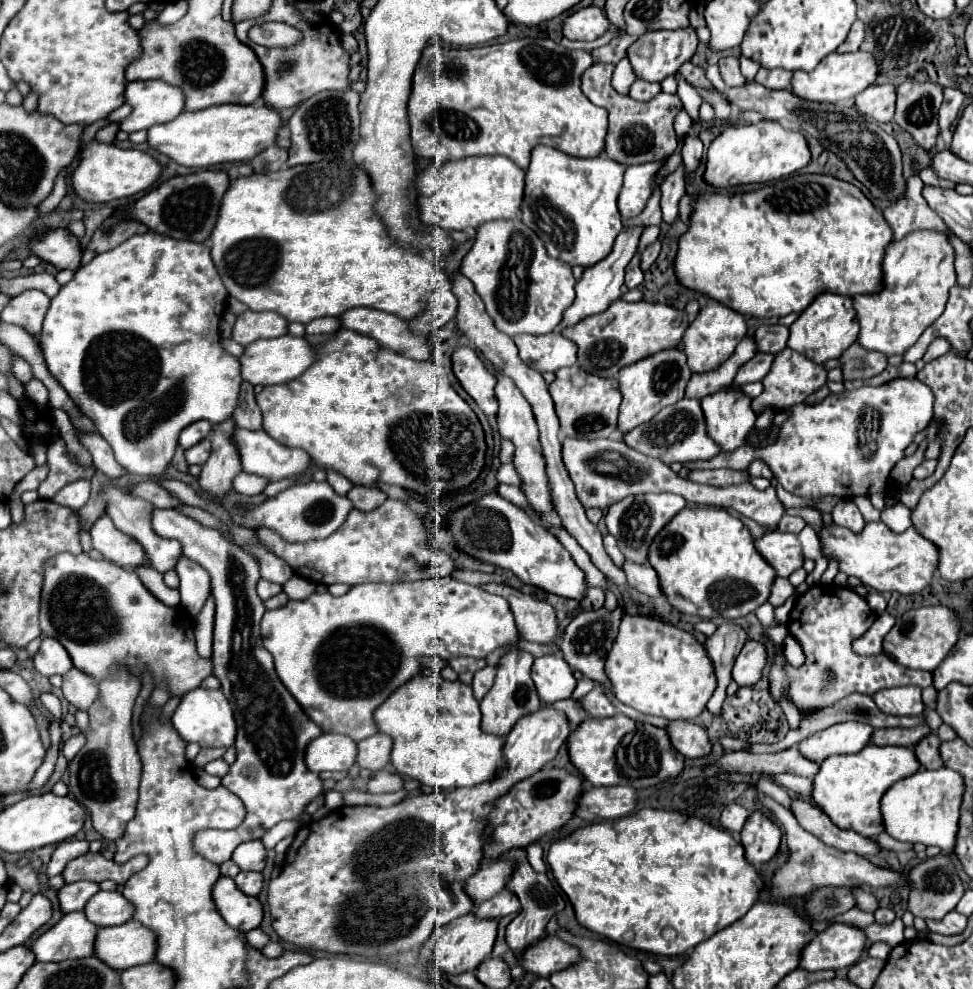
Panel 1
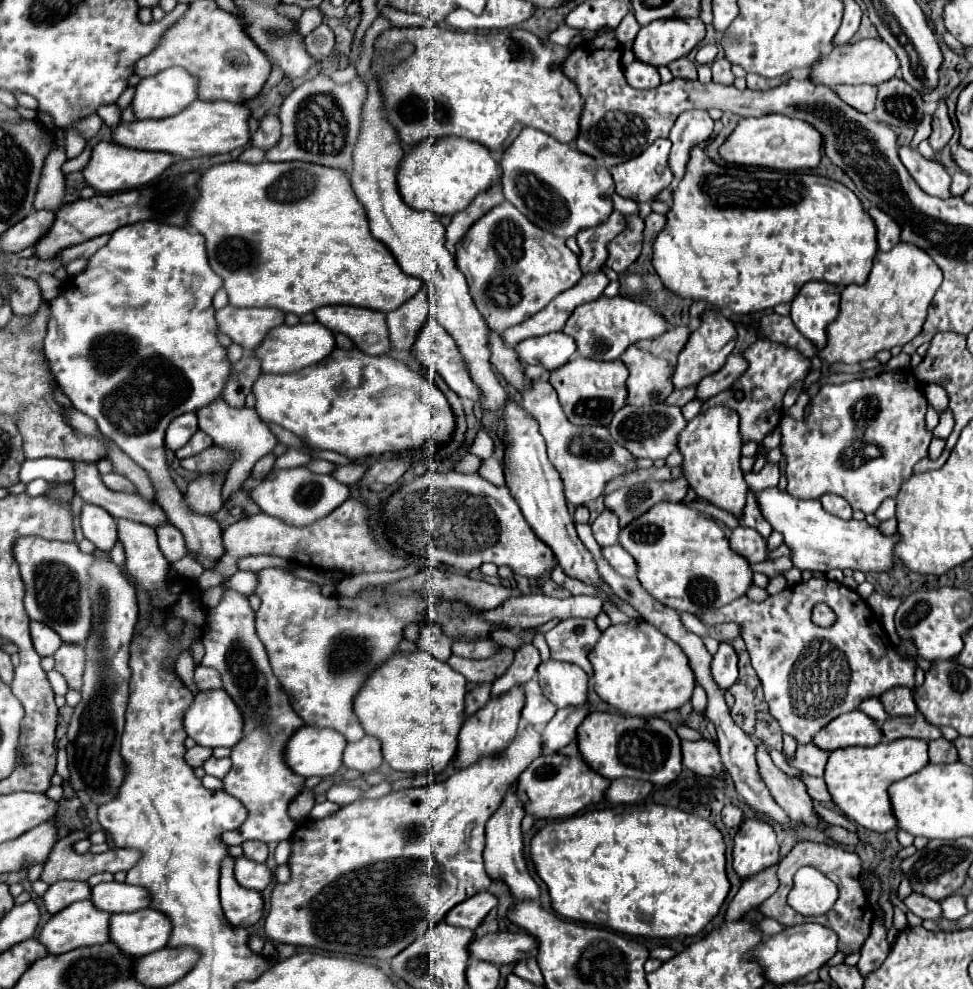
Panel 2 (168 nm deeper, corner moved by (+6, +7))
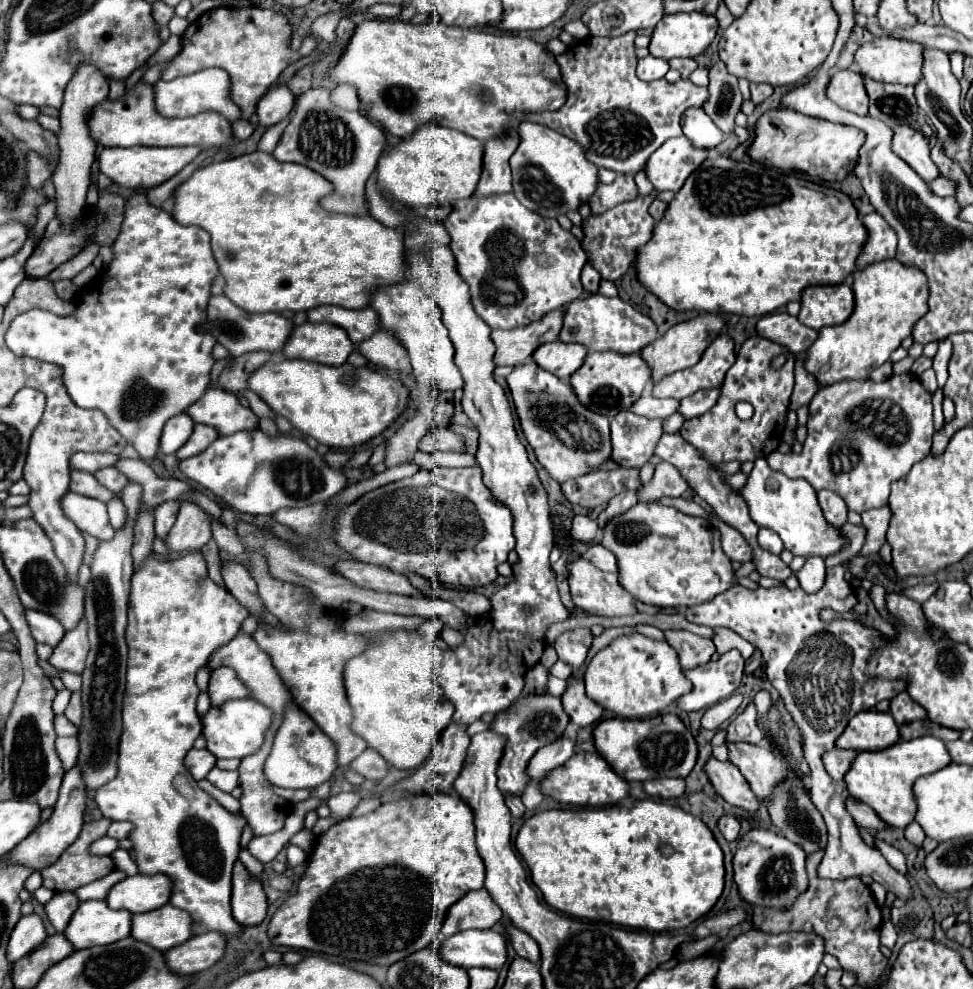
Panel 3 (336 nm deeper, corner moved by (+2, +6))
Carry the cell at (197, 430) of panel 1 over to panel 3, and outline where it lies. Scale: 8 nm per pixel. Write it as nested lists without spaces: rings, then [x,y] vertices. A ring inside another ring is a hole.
[[[176,414],[172,416],[162,430],[162,438],[160,438],[160,450],[164,454],[174,454],[186,440],[188,434],[192,434],[192,418],[188,418],[188,414]]]

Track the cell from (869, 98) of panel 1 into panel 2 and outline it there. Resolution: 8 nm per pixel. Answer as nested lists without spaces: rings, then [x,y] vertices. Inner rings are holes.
[[[840,85],[836,87],[836,93],[844,103],[852,105],[856,111],[872,113],[876,107],[878,87],[876,85],[852,85],[852,87]]]

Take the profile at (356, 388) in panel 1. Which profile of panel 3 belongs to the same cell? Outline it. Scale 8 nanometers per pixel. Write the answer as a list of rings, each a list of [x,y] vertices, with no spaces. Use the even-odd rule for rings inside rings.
[[[276,358],[272,362],[262,364],[258,370],[250,374],[248,388],[256,392],[276,414],[288,418],[292,426],[298,428],[300,432],[316,438],[320,444],[328,448],[344,448],[344,450],[360,446],[370,438],[378,436],[400,416],[400,412],[408,404],[408,390],[402,386],[402,382],[392,380],[386,374],[374,372],[372,368],[354,368],[350,364],[332,368],[332,366],[324,366],[308,360],[292,360],[292,358]]]

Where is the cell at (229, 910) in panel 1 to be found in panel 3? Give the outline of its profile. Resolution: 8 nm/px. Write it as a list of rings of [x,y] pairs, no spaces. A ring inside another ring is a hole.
[[[238,860],[232,876],[232,916],[240,926],[256,926],[264,920],[268,900],[262,884]]]

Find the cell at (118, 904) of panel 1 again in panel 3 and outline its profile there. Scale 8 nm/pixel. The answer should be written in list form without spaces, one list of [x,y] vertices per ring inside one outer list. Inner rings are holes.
[[[134,874],[114,884],[108,892],[108,906],[136,912],[162,908],[172,894],[172,880],[164,874]]]

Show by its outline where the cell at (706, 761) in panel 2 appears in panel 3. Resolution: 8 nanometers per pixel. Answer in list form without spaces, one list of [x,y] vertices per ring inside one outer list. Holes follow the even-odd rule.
[[[710,758],[704,766],[712,786],[716,792],[730,804],[746,812],[758,810],[758,798],[752,794],[750,784],[742,776],[742,772],[732,762],[718,762],[716,758]]]

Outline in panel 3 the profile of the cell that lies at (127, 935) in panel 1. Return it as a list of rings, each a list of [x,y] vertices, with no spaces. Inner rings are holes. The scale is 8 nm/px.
[[[172,904],[154,912],[134,914],[132,936],[166,952],[192,938],[192,916]]]

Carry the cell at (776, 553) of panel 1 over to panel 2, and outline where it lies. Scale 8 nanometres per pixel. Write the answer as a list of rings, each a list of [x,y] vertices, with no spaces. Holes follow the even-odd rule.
[[[744,525],[736,527],[730,535],[730,545],[736,553],[746,557],[750,563],[762,563],[768,559],[766,539],[756,533],[756,529],[748,529]]]

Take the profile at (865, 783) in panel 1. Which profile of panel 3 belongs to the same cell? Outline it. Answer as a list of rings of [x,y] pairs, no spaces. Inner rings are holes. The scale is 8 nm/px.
[[[924,736],[914,740],[898,740],[894,746],[878,752],[858,752],[852,762],[852,770],[844,776],[848,782],[850,796],[860,798],[864,804],[876,810],[876,814],[894,828],[906,828],[918,812],[916,798],[912,792],[914,782],[920,776],[938,772],[950,764],[950,754],[944,742],[936,736]]]

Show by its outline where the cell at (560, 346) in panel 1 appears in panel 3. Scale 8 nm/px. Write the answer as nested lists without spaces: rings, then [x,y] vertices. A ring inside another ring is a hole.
[[[560,340],[556,342],[548,342],[544,346],[540,346],[536,350],[536,354],[532,354],[534,362],[544,366],[544,370],[556,374],[558,378],[568,378],[584,364],[584,356],[588,350],[584,350],[584,346],[576,346],[576,344],[564,344]]]

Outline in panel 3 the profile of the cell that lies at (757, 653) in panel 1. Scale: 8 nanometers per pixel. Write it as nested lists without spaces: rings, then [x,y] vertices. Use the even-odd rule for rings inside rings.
[[[728,650],[720,660],[710,660],[694,670],[684,670],[684,676],[692,682],[692,690],[676,700],[676,706],[684,712],[704,710],[716,702],[728,698],[742,682],[744,658],[738,650]]]

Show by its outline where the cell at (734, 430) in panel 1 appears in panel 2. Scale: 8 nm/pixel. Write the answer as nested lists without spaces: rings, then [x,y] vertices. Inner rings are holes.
[[[708,407],[698,417],[694,417],[684,433],[680,435],[680,453],[684,455],[684,473],[690,487],[710,503],[720,509],[732,511],[734,515],[742,515],[742,507],[746,501],[748,485],[744,481],[744,473],[740,469],[740,415],[728,407]]]

